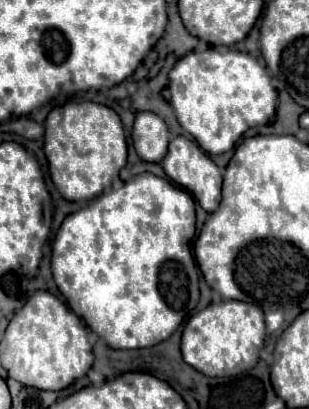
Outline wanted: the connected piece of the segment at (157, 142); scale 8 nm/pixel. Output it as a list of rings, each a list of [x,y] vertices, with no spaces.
[[[151,111],[137,113],[133,125],[133,145],[143,161],[159,163],[167,155],[169,145],[169,129],[165,121]]]

